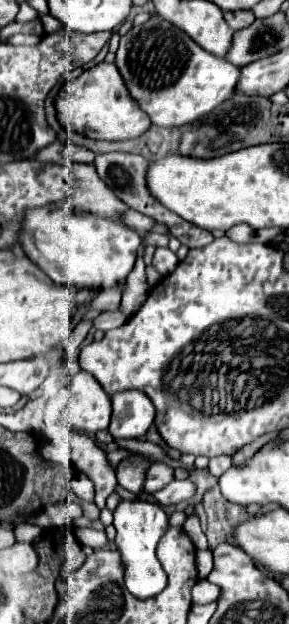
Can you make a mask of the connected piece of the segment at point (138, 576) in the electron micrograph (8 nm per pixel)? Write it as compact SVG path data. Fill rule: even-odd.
M120 498L118 508L114 510L114 526L116 526L116 546L122 554L124 562L124 582L126 588L138 598L152 598L166 588L166 572L162 570L156 558L156 546L168 528L166 512L148 500L124 500Z

